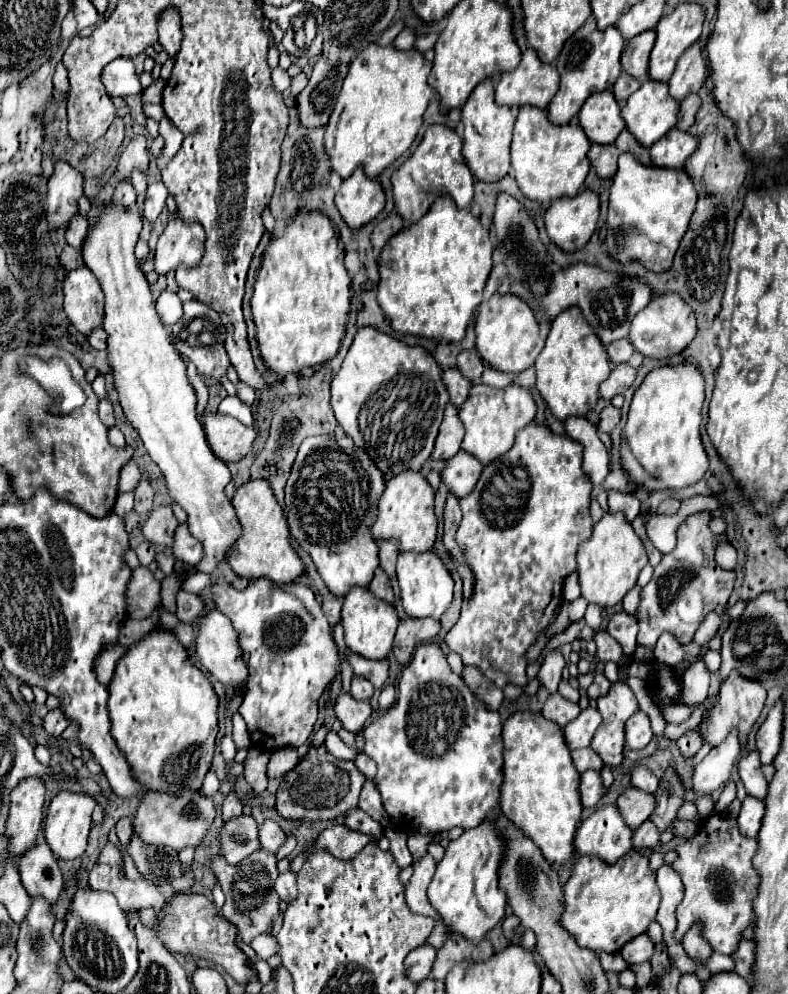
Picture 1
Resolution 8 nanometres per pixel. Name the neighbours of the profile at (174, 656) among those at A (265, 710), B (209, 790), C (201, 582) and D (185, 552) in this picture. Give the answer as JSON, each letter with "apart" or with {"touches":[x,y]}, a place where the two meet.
{"A":"apart","B":{"touches":[203,779]},"C":"apart","D":"apart"}

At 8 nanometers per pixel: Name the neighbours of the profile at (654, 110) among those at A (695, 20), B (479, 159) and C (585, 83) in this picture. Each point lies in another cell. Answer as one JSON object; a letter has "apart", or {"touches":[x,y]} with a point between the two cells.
{"A":{"touches":[657,81]},"B":"apart","C":"apart"}

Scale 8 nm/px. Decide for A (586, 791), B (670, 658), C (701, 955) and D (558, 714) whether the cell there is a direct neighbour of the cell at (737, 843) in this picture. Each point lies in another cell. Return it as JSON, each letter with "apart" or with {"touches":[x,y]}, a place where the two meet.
{"A":"apart","B":"apart","C":{"touches":[701,936]},"D":"apart"}

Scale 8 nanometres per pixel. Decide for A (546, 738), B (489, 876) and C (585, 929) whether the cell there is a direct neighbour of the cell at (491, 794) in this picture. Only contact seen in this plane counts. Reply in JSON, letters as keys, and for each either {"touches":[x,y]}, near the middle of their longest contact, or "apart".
{"A":{"touches":[502,764]},"B":{"touches":[476,826]},"C":"apart"}

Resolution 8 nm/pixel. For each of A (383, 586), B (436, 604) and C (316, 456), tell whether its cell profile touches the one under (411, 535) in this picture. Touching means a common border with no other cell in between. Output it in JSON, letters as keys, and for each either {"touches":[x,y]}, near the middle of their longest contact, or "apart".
{"A":"apart","B":{"touches":[415,551]},"C":{"touches":[377,513]}}

